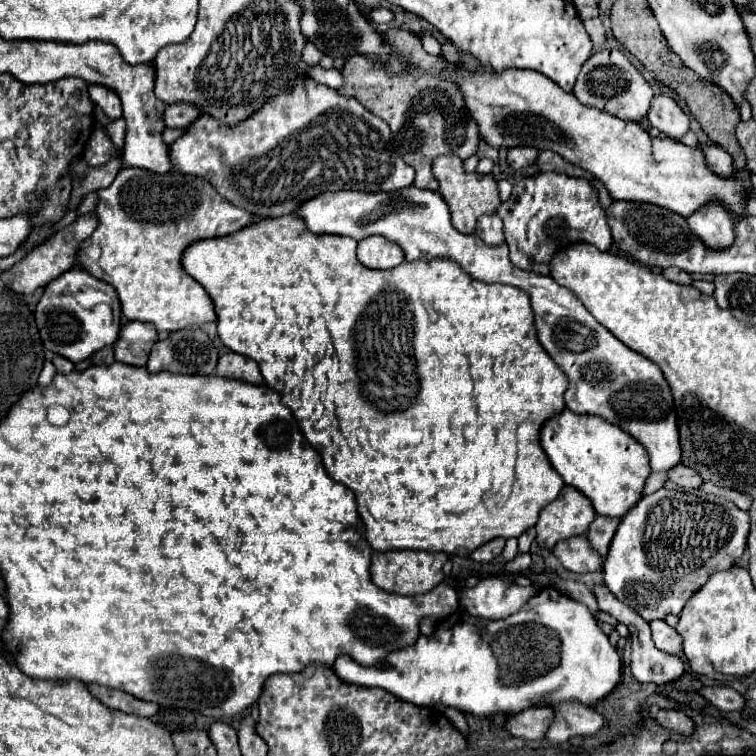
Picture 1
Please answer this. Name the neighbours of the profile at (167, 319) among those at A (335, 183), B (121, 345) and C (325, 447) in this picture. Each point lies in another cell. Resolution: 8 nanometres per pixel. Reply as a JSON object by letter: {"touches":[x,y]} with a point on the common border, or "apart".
{"A":{"touches":[216,191]},"B":{"touches":[147,322]},"C":{"touches":[196,279]}}

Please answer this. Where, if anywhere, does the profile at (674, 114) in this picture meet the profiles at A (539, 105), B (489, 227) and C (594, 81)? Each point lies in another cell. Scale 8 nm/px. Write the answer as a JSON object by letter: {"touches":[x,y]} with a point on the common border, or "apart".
{"A":{"touches":[673,139]},"B":"apart","C":{"touches":[649,107]}}

